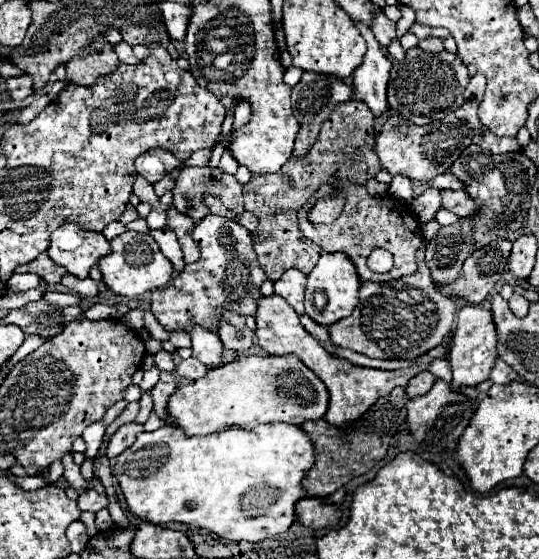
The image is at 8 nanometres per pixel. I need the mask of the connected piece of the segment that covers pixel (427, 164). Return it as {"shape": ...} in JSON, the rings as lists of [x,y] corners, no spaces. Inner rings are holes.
{"shape":[[[475,73],[471,77],[467,93],[465,93],[465,105],[459,107],[455,113],[449,113],[445,119],[433,121],[431,125],[417,127],[417,125],[413,125],[411,121],[407,121],[403,117],[389,117],[385,127],[377,135],[377,141],[375,141],[375,151],[377,151],[379,159],[381,159],[381,167],[385,171],[389,171],[391,175],[405,175],[409,179],[429,181],[435,175],[447,173],[449,167],[453,165],[453,161],[461,155],[461,151],[467,145],[477,143],[477,139],[479,139],[479,147],[483,147],[487,151],[493,151],[493,153],[523,151],[515,137],[497,137],[497,135],[489,133],[487,129],[481,127],[481,123],[477,119],[477,107],[479,107],[481,99],[483,99],[485,85],[487,85],[485,75]]]}

